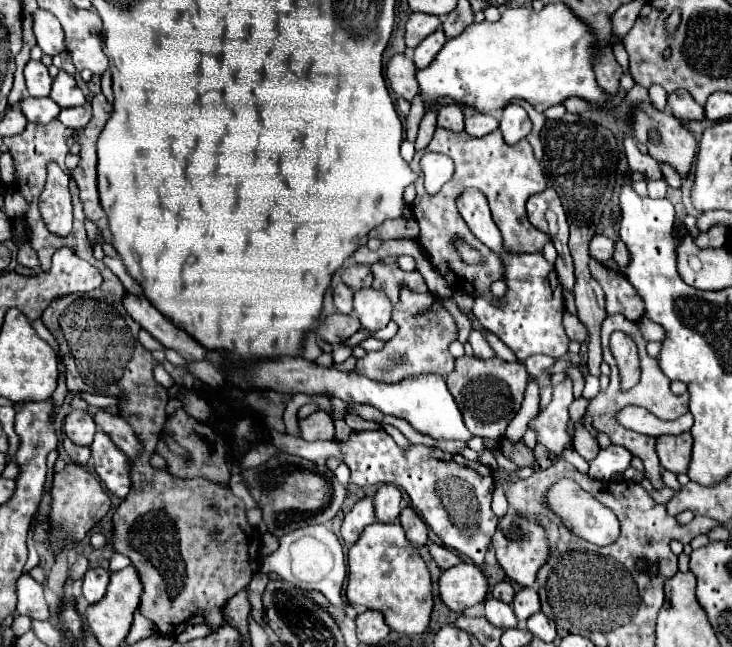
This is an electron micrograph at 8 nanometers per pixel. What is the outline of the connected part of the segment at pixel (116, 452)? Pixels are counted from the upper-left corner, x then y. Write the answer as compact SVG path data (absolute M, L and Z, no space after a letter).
M96 431L96 437L90 445L94 471L110 493L116 497L126 497L132 479L130 479L130 459L112 443L104 431Z

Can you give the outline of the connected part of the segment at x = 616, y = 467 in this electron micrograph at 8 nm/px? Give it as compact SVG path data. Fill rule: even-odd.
M610 445L608 449L602 449L592 459L592 473L590 473L590 477L608 481L614 473L626 471L630 467L630 459L632 459L632 453L628 449Z

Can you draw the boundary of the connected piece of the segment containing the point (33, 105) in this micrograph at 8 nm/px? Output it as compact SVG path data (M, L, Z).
M24 97L20 101L20 109L28 121L34 123L50 123L58 117L60 107L50 97Z

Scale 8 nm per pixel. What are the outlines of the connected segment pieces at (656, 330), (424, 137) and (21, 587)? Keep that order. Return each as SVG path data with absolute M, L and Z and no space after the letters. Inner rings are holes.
M642 319L642 331L644 331L644 337L650 339L650 341L662 341L664 339L664 331L662 327L658 327L656 323L650 323L648 319Z
M434 107L434 111L426 111L426 115L424 115L424 119L422 119L422 125L420 125L420 131L418 131L418 137L416 137L416 151L422 151L428 143L430 143L430 139L432 139L432 135L434 135L434 129L436 129L436 115L438 111L436 111L436 107Z
M22 575L16 583L18 587L18 607L16 611L20 615L28 615L30 619L48 621L50 609L44 599L44 589L40 583L36 583L30 575Z

